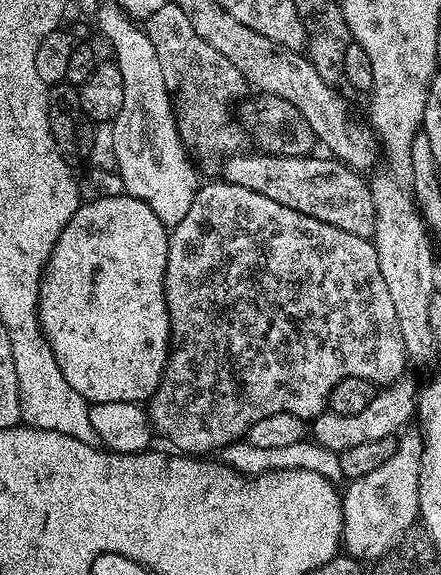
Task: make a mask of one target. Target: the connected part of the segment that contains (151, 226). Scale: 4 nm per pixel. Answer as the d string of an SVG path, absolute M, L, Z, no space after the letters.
M125 193L120 197L107 197L104 201L82 203L76 209L72 221L64 225L64 233L60 233L48 257L46 268L42 270L42 284L38 290L38 320L42 326L42 334L56 357L56 365L60 365L60 373L64 373L68 385L72 385L72 389L76 389L76 393L80 393L80 397L84 397L87 403L128 401L145 404L156 393L162 380L162 370L166 368L166 357L170 354L170 318L164 297L164 273L168 265L169 244L168 229L160 221L160 217L156 217L156 213L152 213L152 209L148 209L144 201Z

